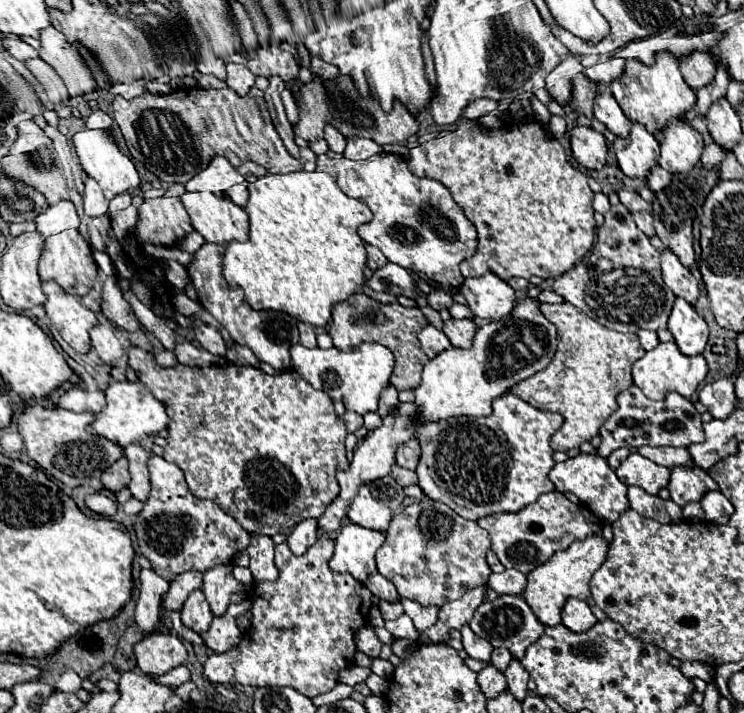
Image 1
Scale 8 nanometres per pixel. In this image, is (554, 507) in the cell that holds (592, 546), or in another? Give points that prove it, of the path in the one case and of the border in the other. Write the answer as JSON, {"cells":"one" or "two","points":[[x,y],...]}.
{"cells":"two","points":[[527,576],[533,569],[550,560],[550,556],[554,556],[556,552],[568,549],[574,543],[574,540],[583,540],[595,533],[601,532]]}

